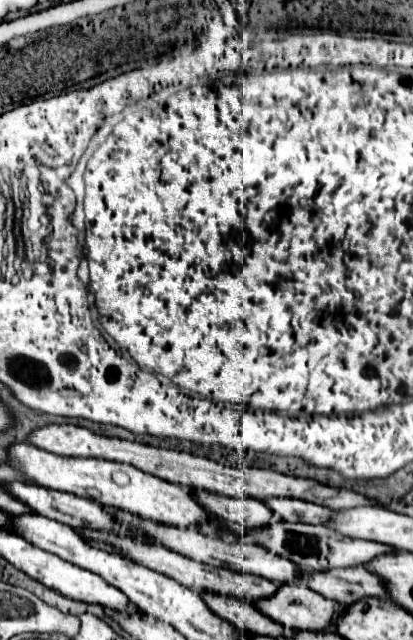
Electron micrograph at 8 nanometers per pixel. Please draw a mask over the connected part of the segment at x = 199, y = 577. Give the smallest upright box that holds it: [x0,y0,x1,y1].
[78,529,280,599]

